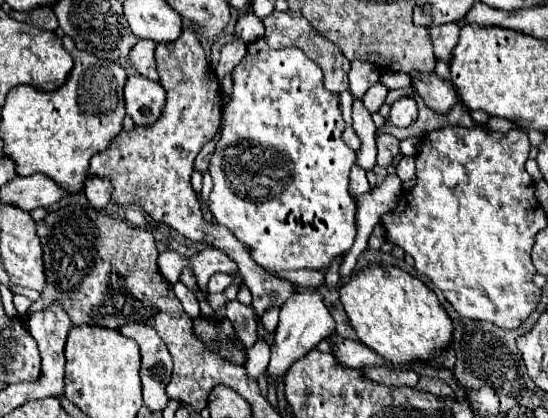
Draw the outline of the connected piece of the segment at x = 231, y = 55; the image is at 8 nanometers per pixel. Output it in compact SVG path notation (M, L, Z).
M237 39L233 43L227 43L221 49L221 59L213 67L213 71L215 71L215 75L217 75L219 81L223 81L225 75L231 75L233 73L233 69L241 63L241 57L245 55L245 51L247 51L247 43L241 41L241 39Z

